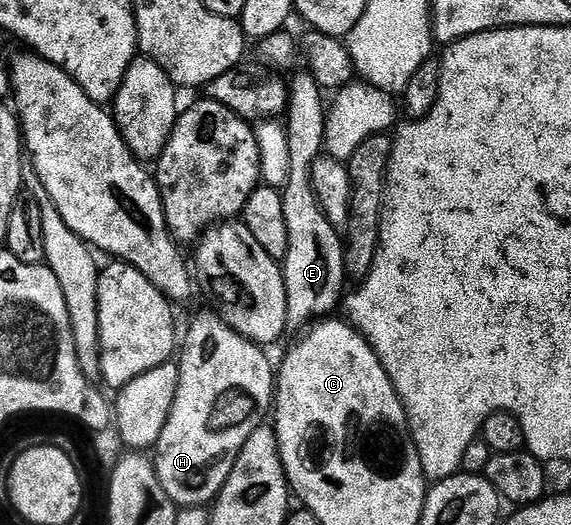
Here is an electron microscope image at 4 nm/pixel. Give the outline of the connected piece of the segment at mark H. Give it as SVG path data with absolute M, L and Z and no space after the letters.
M210 314L197 316L187 336L184 339L182 336L181 350L177 355L177 397L173 401L169 421L165 421L165 429L161 429L161 437L153 448L157 477L165 493L169 493L171 500L180 508L207 505L214 500L237 461L237 453L241 453L241 445L245 445L249 433L253 433L253 429L260 427L266 420L263 419L266 415L268 418L275 397L277 375L273 363L271 367L267 360L268 352L237 334L218 314Z

